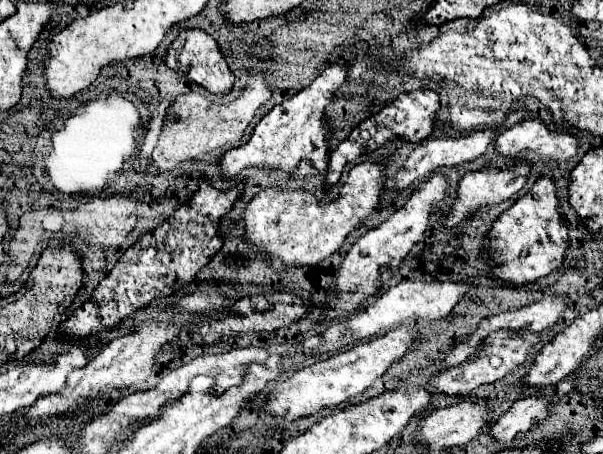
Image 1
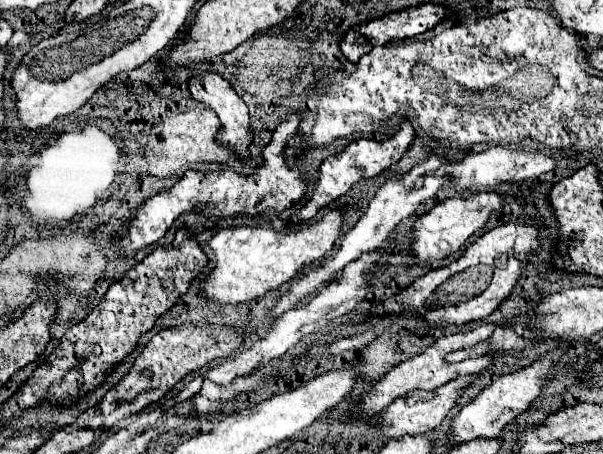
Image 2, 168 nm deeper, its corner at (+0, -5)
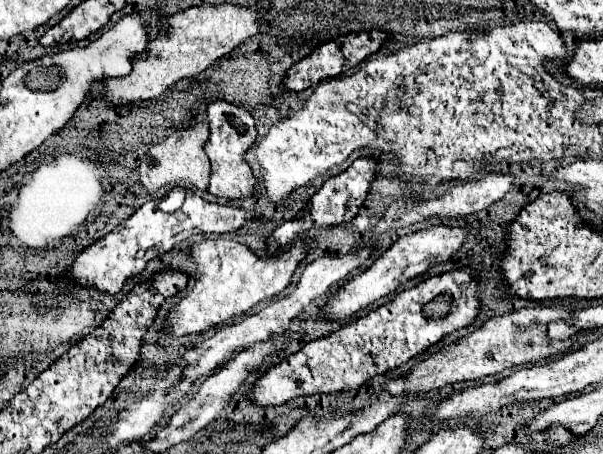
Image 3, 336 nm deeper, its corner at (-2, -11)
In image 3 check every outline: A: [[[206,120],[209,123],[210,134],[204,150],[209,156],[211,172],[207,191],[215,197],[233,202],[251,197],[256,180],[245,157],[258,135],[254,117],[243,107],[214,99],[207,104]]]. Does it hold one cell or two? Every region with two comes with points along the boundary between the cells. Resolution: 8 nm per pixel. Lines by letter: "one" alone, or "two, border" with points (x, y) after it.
A: one

